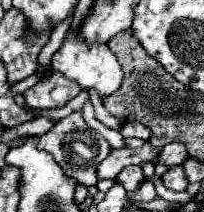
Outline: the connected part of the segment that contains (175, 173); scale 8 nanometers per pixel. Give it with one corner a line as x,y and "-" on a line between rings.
180,165
168,167
168,171
166,171
160,179
162,179
164,187
166,187
166,189
172,189
172,191
184,191
186,185
188,185
188,181
186,181
184,171
182,171

